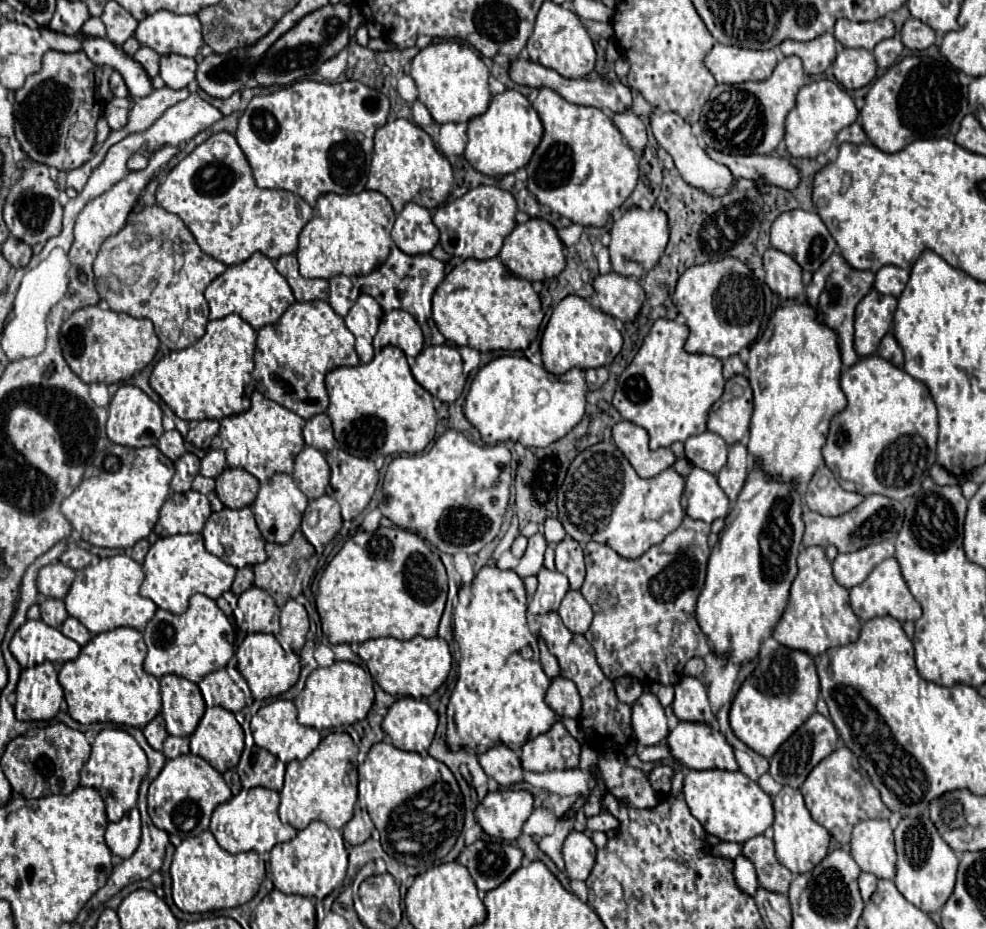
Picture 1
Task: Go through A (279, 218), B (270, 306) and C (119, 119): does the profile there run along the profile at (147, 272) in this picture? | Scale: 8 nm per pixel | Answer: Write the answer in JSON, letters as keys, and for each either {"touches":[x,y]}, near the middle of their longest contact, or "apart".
{"A":{"touches":[192,234]},"B":{"touches":[206,288]},"C":"apart"}

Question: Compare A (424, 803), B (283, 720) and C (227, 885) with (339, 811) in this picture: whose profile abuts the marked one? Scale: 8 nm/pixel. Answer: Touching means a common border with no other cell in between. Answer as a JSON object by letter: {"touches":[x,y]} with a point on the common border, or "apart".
{"A":{"touches":[357,778]},"B":{"touches":[309,754]},"C":"apart"}

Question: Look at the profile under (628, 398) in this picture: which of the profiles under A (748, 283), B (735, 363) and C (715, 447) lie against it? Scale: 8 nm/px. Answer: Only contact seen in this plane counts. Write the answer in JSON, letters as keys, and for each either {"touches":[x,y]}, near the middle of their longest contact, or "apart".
{"A":{"touches":[693,352]},"B":{"touches":[721,371]},"C":{"touches":[694,435]}}

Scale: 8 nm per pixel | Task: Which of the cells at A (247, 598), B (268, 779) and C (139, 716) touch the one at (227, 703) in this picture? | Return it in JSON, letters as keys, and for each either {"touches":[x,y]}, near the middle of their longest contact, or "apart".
{"A":"apart","B":"apart","C":"apart"}

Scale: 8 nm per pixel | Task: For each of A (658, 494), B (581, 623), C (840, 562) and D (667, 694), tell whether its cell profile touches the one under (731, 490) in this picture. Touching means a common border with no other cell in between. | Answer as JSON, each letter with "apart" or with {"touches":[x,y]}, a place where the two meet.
{"A":"apart","B":"apart","C":"apart","D":"apart"}

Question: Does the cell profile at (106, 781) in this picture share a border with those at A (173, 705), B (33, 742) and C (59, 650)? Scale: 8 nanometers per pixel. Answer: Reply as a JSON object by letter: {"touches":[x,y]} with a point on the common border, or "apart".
{"A":"apart","B":{"touches":[84,765]},"C":"apart"}

